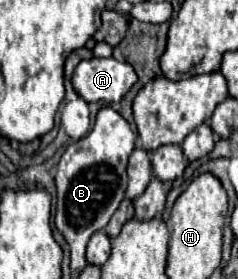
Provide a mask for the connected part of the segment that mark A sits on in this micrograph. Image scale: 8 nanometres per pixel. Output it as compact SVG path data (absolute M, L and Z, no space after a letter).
M114 57L108 59L90 59L80 61L74 69L72 85L76 93L88 101L106 101L114 103L120 101L130 87L136 83L136 73L130 63L116 61Z

